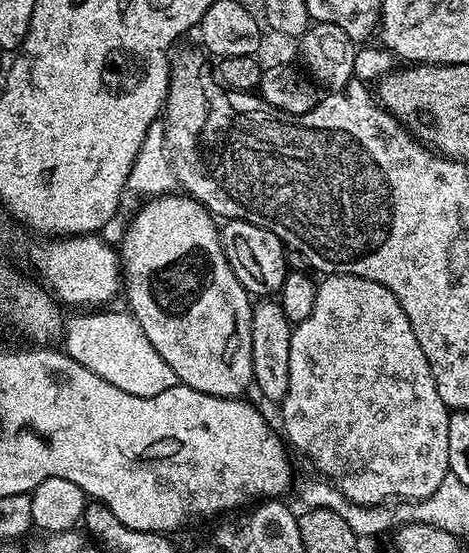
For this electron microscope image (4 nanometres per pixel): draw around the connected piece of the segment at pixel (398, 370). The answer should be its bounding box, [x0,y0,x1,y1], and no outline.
[279,274,451,506]

